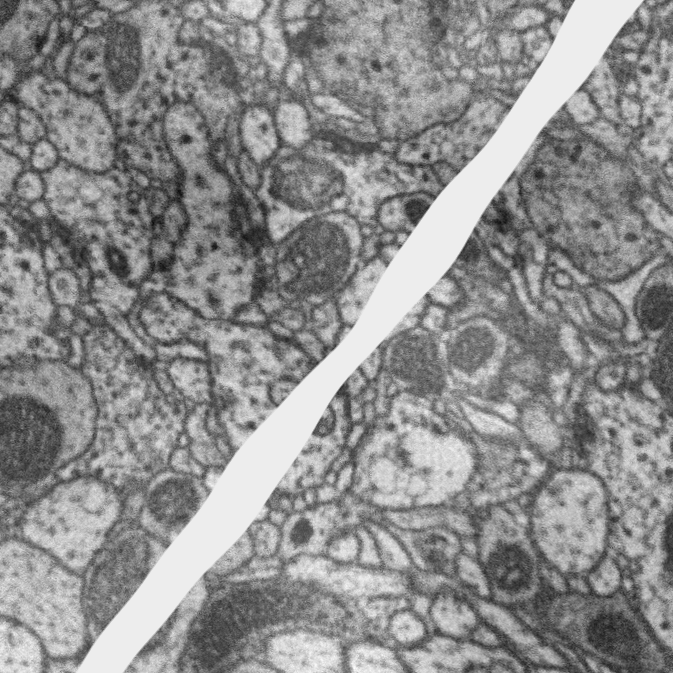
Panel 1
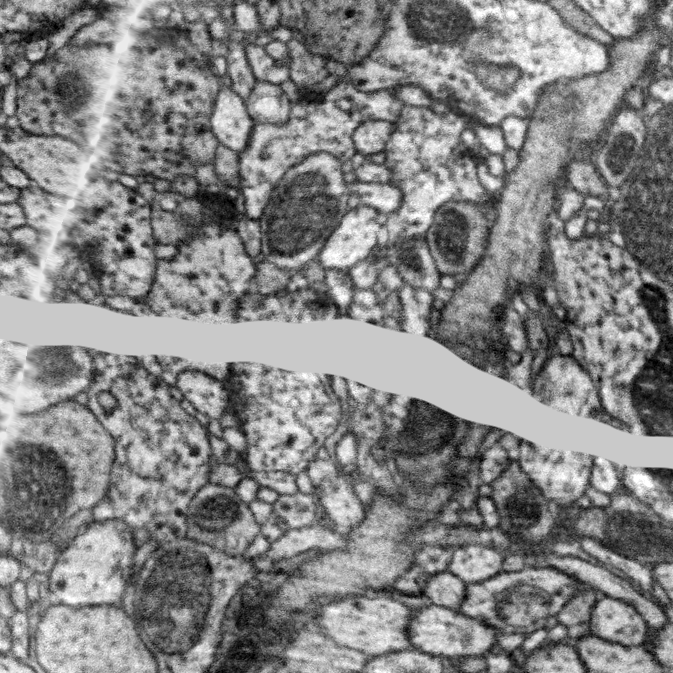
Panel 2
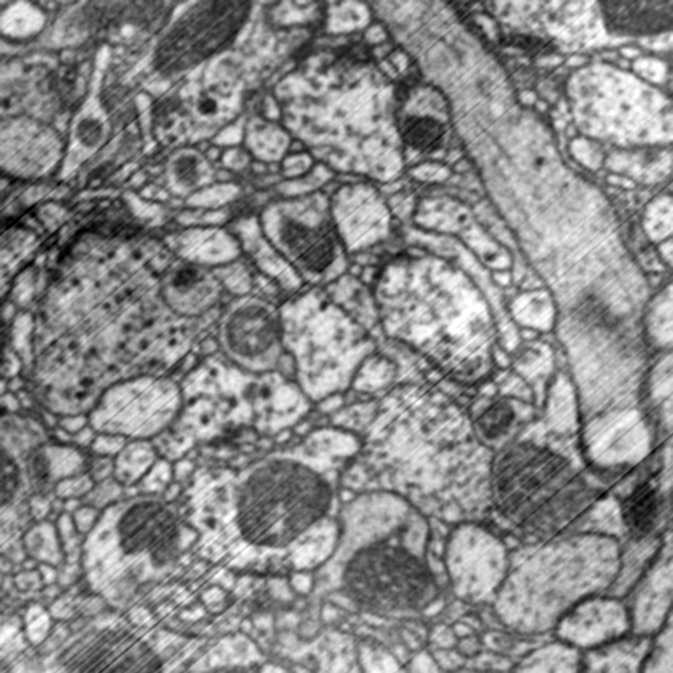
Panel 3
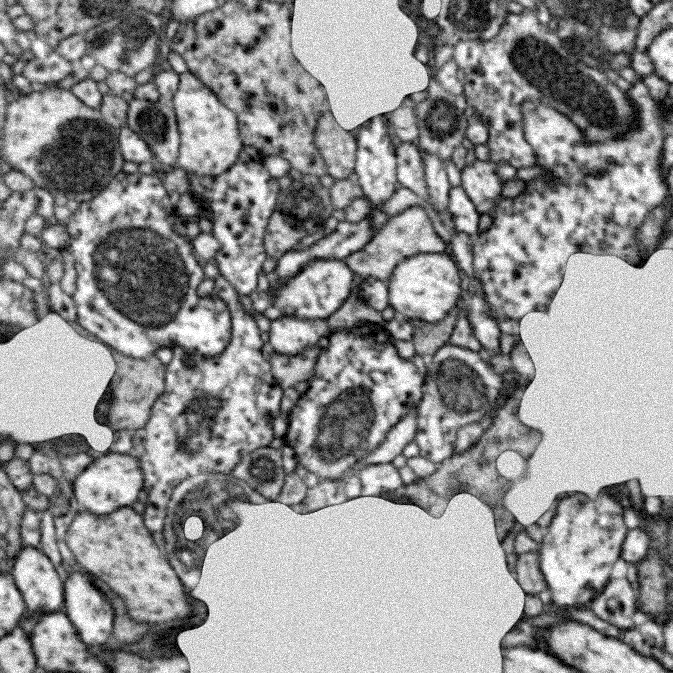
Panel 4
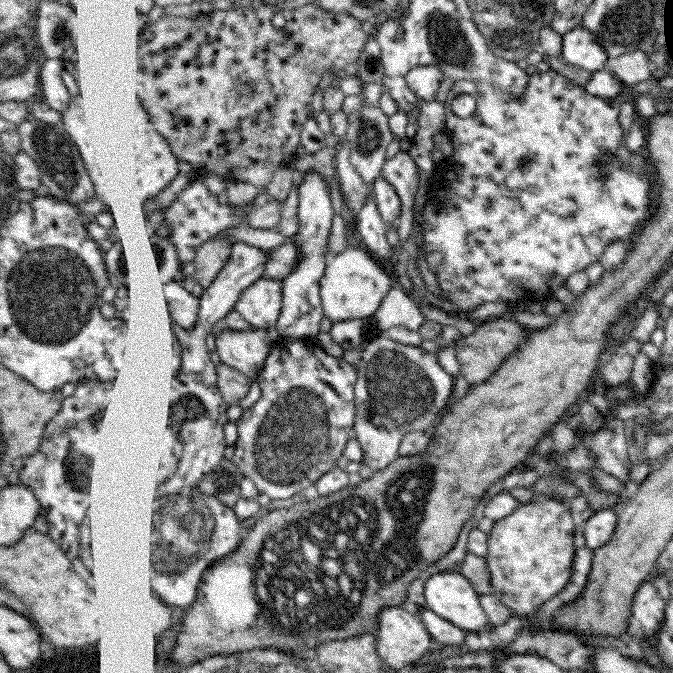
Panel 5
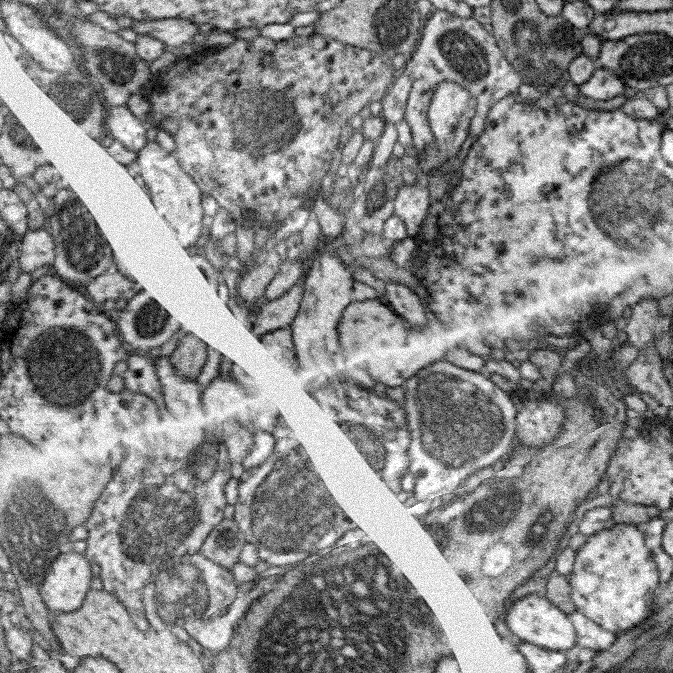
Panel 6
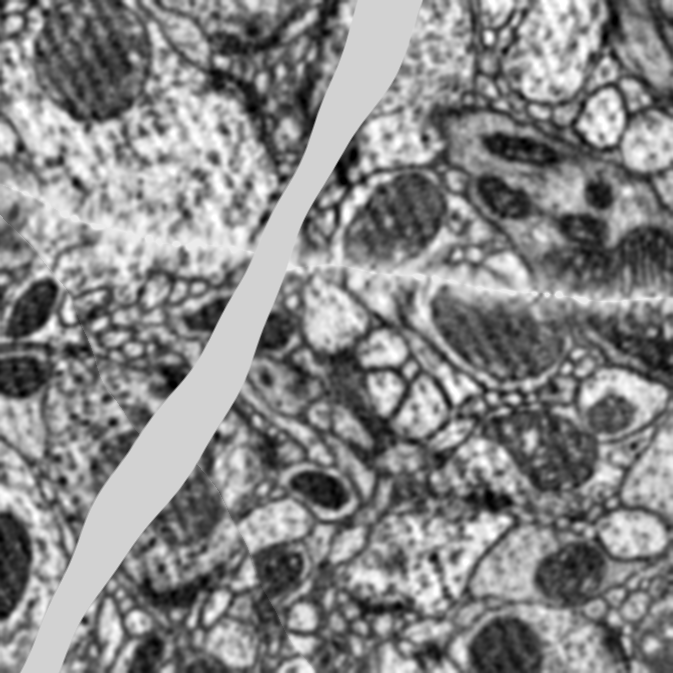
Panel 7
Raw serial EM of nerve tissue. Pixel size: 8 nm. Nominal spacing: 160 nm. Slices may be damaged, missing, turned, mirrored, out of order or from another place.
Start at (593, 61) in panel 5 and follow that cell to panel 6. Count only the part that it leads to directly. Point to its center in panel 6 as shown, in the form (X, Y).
(606, 84)

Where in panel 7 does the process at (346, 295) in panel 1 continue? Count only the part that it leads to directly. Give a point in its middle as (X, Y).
(331, 318)

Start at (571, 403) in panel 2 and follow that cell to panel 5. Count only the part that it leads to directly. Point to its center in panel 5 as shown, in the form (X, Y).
(531, 555)

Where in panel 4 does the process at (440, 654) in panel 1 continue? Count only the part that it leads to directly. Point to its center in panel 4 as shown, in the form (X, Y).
(611, 661)

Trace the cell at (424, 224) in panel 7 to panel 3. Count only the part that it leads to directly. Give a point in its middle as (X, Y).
(444, 214)

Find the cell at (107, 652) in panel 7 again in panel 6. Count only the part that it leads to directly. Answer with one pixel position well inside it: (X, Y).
(176, 32)

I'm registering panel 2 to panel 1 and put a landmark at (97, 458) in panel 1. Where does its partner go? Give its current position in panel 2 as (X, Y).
(118, 485)

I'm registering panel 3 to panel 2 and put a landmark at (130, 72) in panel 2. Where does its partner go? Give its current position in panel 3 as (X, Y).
(86, 302)

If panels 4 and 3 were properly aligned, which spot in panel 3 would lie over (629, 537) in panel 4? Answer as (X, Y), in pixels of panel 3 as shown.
(637, 74)

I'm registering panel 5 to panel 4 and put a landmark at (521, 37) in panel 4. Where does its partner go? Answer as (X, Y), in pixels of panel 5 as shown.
(443, 32)

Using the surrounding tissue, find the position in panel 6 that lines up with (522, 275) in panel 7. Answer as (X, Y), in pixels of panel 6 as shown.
(370, 546)

